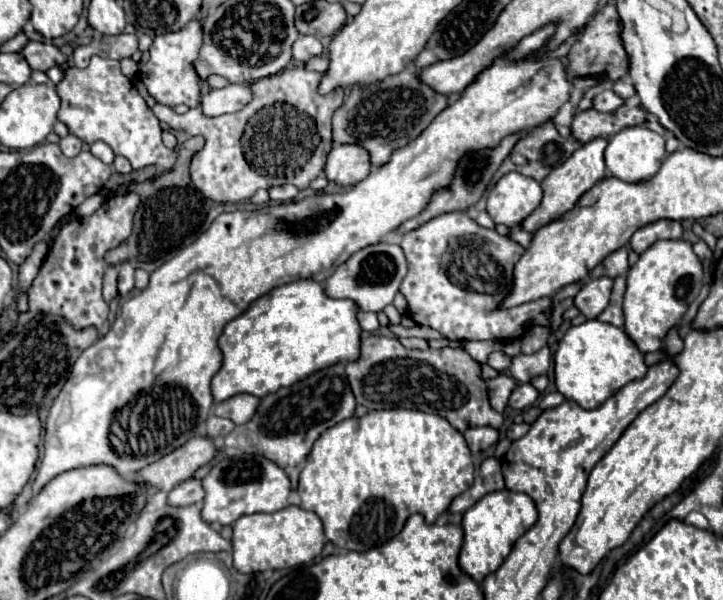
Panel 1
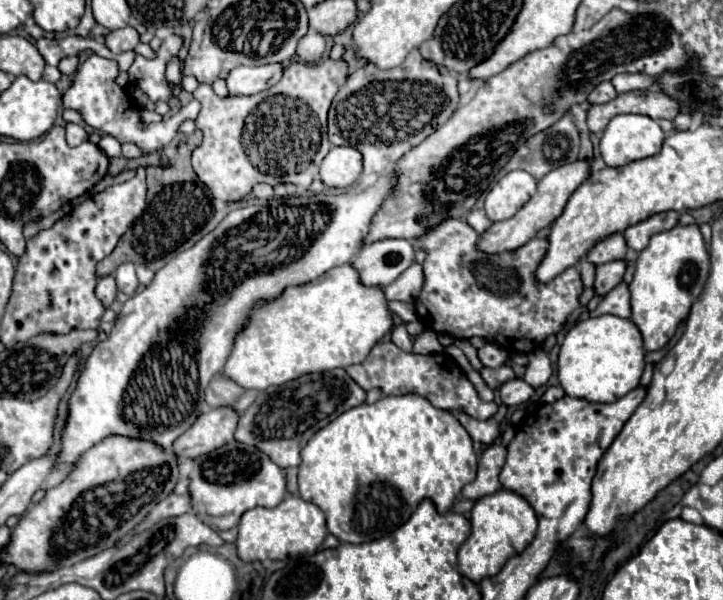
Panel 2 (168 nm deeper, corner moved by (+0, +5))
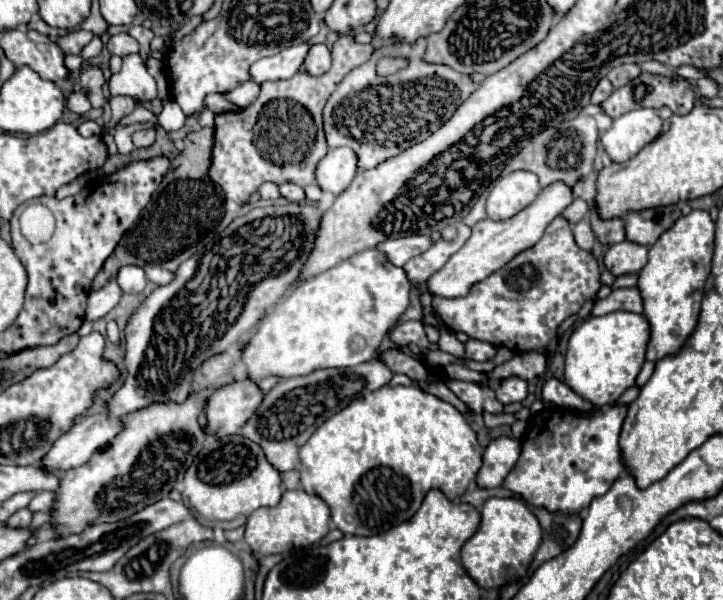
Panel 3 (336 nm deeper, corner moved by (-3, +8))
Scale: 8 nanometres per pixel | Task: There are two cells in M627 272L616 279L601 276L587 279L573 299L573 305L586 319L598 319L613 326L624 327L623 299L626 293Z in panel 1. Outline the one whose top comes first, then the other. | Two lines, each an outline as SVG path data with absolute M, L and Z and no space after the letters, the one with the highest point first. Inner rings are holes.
M624 272L624 274L616 276L616 279L614 279L614 285L612 287L611 298L608 306L606 306L605 310L602 310L600 315L597 317L600 322L624 327L625 318L623 316L623 299L624 293L626 293L626 286L627 272Z
M601 276L587 279L573 299L573 305L580 310L586 319L597 319L602 310L608 306L614 279Z

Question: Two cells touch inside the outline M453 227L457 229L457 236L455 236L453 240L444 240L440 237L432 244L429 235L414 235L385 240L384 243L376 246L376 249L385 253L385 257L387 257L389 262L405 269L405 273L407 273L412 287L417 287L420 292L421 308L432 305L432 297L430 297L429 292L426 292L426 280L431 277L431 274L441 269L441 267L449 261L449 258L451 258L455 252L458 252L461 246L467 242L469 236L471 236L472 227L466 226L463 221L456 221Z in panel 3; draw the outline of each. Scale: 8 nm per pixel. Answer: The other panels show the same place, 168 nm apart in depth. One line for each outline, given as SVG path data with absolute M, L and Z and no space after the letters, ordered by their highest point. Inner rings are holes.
M456 221L453 227L457 229L455 239L444 240L440 237L427 251L414 256L405 263L405 266L402 266L412 287L417 287L420 292L421 308L432 305L432 297L429 292L426 292L426 280L431 277L431 274L441 269L471 236L472 227L466 226L463 221Z
M414 235L385 240L384 243L377 245L376 249L385 253L389 262L402 267L408 260L419 256L432 246L432 240L429 237L429 235Z

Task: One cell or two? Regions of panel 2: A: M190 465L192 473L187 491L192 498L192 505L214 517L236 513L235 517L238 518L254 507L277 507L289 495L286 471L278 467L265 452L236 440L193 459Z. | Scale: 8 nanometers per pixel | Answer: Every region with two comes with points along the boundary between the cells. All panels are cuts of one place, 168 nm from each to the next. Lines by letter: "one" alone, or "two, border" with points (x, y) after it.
A: one

